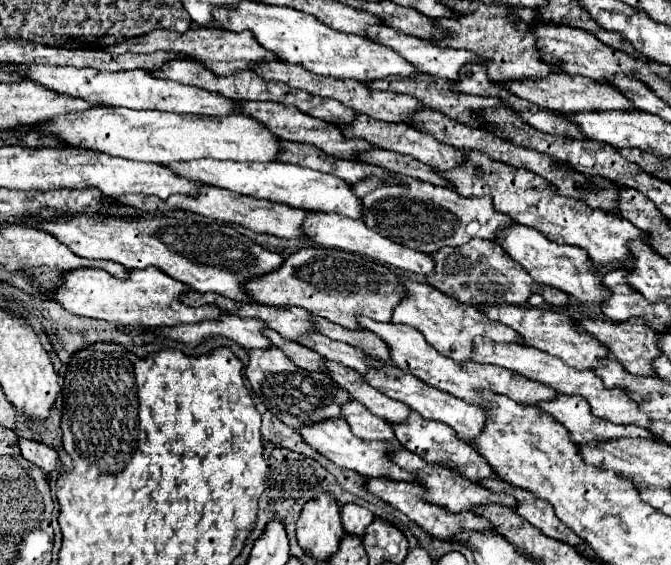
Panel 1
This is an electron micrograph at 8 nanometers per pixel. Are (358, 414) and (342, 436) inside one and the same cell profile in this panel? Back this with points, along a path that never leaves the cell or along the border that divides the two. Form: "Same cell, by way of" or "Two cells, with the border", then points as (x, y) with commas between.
Two cells, with the border (344, 418), (351, 427), (353, 434), (363, 440), (389, 443), (395, 439)

